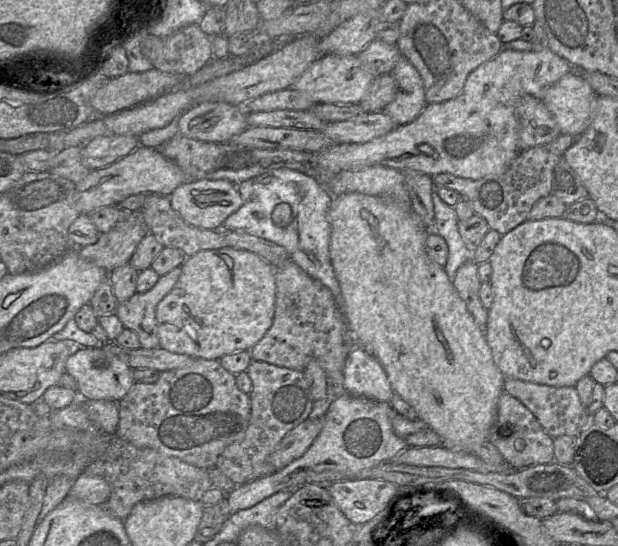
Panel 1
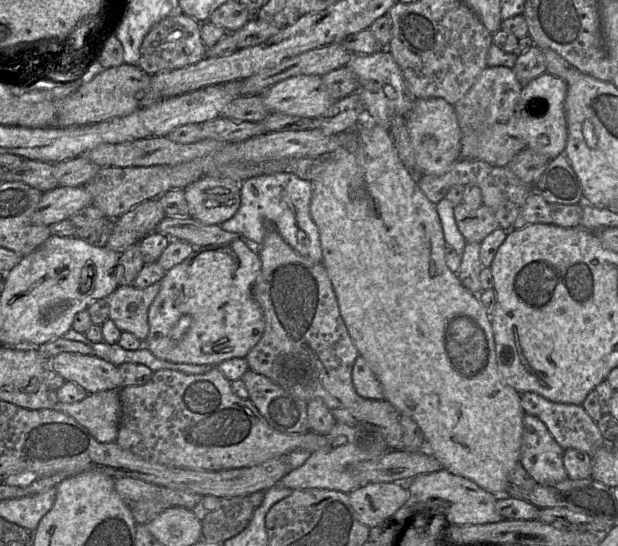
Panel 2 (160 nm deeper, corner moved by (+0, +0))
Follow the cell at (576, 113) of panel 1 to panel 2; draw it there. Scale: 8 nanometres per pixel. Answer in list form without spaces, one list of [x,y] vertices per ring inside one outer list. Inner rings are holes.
[[[547,71],[523,86],[515,116],[519,124],[519,133],[530,148],[549,159],[564,154],[567,143],[567,123],[564,103],[568,83]]]

